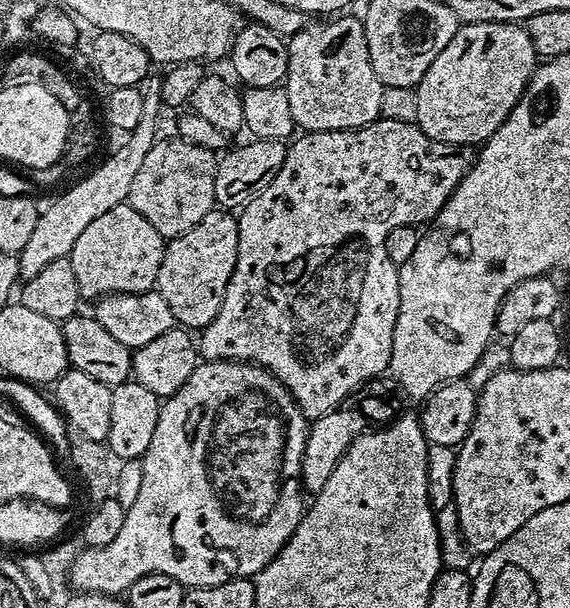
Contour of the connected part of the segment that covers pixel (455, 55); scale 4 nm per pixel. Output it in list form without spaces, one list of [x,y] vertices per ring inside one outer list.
[[[461,23],[454,38],[446,42],[446,50],[430,62],[430,70],[422,74],[415,87],[418,98],[415,123],[438,142],[479,146],[506,122],[536,67],[536,51],[519,23]]]

